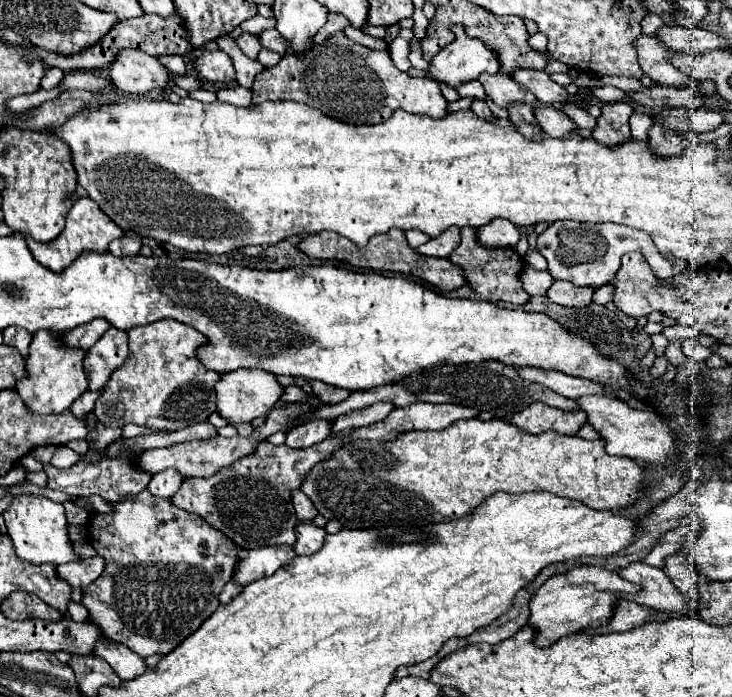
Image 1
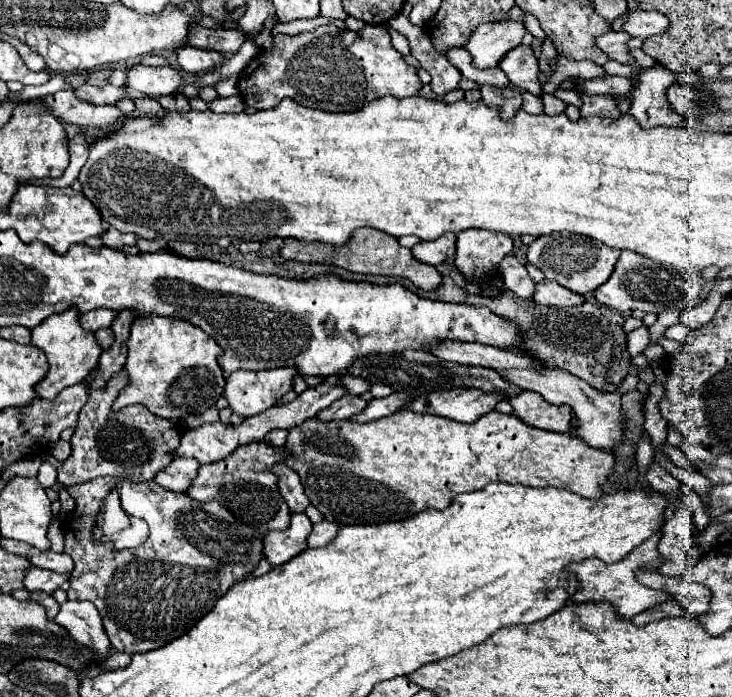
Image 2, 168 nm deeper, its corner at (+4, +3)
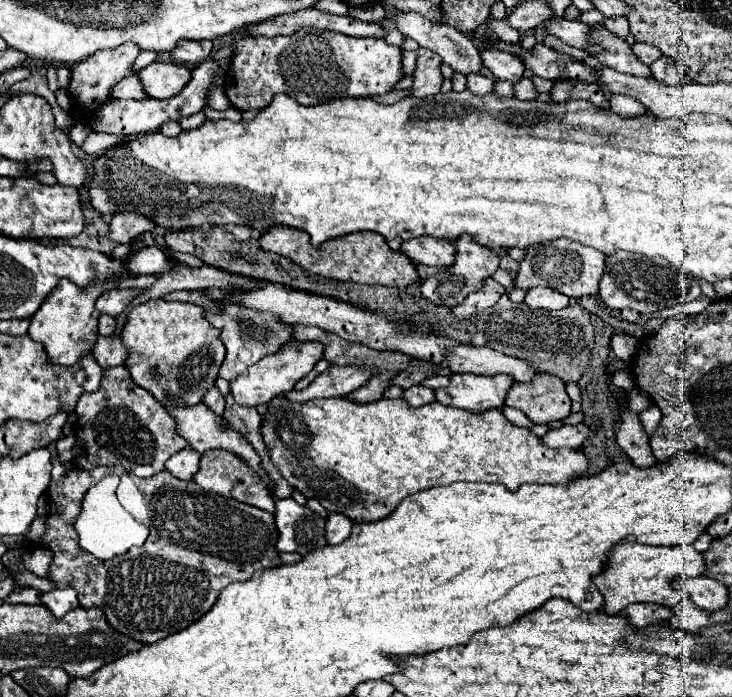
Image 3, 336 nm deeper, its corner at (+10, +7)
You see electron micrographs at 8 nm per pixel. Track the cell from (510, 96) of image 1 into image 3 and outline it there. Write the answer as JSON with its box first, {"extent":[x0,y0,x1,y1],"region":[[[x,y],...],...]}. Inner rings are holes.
{"extent":[390,12,482,74],"region":[[[396,12],[392,18],[390,18],[396,28],[402,32],[402,36],[410,36],[414,42],[418,42],[422,48],[430,48],[434,50],[442,62],[446,62],[452,70],[456,72],[462,72],[462,74],[470,74],[470,72],[480,72],[482,64],[480,64],[480,52],[478,48],[474,46],[474,42],[466,36],[466,34],[460,34],[456,32],[454,28],[450,28],[448,24],[432,24],[430,20],[422,18],[420,14],[416,12]]]}

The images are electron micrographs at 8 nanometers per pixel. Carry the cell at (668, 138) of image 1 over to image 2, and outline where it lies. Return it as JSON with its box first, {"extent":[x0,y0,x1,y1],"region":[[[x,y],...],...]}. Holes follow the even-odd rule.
{"extent":[630,64,686,128],"region":[[[660,64],[640,70],[636,88],[630,96],[632,98],[630,114],[638,120],[642,128],[654,128],[662,124],[686,126],[686,118],[678,116],[666,100],[668,86],[678,82],[676,76],[678,72],[672,72]]]}

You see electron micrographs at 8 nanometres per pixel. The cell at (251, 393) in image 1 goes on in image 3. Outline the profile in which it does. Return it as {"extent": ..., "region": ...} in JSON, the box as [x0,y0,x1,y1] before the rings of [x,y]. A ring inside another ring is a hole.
{"extent":[230,342,324,406],"region":[[[290,342],[284,344],[276,354],[264,356],[260,362],[256,362],[248,372],[240,374],[236,380],[230,382],[230,392],[234,400],[240,406],[258,406],[266,404],[274,396],[286,394],[294,388],[298,380],[302,380],[324,356],[324,346],[320,342]]]}

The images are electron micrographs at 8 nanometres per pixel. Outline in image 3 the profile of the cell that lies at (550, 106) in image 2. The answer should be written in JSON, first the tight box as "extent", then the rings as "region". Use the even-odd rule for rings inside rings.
{"extent":[514,78,538,100],"region":[[[522,78],[518,84],[514,84],[514,96],[518,100],[534,100],[536,94],[538,92],[536,92],[532,80],[528,80],[528,78]]]}

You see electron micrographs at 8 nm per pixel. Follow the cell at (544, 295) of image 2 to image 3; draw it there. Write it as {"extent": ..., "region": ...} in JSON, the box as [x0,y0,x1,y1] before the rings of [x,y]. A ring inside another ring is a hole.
{"extent":[524,286,570,310],"region":[[[540,286],[540,288],[532,288],[526,292],[526,300],[524,300],[530,308],[540,308],[540,310],[562,310],[570,304],[570,298],[566,298],[564,294],[548,288],[548,286]]]}

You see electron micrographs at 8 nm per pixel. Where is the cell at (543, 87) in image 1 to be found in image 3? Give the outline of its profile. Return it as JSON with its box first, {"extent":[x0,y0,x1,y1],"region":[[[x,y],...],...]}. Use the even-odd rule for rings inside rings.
{"extent":[480,50,524,82],"region":[[[482,50],[480,52],[484,66],[498,78],[498,80],[508,80],[508,82],[518,82],[524,74],[524,62],[518,60],[518,56],[504,54],[504,52],[494,52],[494,50]]]}

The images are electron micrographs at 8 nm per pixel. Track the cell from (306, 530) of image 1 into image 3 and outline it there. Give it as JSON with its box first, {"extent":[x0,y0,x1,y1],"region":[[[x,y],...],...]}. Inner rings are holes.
{"extent":[326,514,352,544],"region":[[[328,514],[328,524],[326,524],[326,540],[328,544],[340,544],[350,536],[352,530],[352,520],[342,514]]]}

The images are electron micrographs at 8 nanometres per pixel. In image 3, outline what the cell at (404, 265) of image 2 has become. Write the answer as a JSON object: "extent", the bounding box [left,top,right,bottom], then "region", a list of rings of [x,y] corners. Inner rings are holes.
{"extent":[260,224,418,288],"region":[[[276,224],[268,228],[260,236],[260,246],[268,252],[276,252],[280,256],[290,258],[298,266],[302,266],[308,272],[320,274],[324,278],[334,278],[342,282],[356,282],[356,284],[382,284],[382,286],[396,286],[396,288],[406,288],[418,280],[418,272],[404,256],[402,252],[392,252],[384,240],[384,236],[374,234],[374,232],[354,232],[346,234],[342,238],[334,238],[324,242],[322,246],[312,246],[310,238],[304,230],[290,228]]]}

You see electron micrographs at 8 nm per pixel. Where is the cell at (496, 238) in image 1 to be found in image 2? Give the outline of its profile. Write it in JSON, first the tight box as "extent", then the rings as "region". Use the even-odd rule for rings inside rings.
{"extent":[456,230,514,276],"region":[[[464,230],[456,242],[456,264],[464,276],[486,276],[490,268],[496,268],[500,260],[510,254],[514,242],[504,232],[490,230]]]}

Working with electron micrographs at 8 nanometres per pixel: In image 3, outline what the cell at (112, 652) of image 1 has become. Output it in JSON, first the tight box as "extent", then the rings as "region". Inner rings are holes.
{"extent":[40,588,78,618],"region":[[[54,588],[50,592],[42,592],[40,594],[40,602],[42,606],[46,606],[56,618],[62,618],[68,610],[78,606],[78,598],[76,598],[76,590],[74,588]]]}

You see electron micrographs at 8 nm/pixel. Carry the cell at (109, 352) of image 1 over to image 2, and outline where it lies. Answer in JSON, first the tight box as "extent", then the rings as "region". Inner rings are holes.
{"extent":[94,328,114,350],"region":[[[110,328],[98,330],[98,332],[94,332],[94,336],[96,336],[96,342],[98,342],[98,346],[100,346],[102,350],[108,350],[108,348],[112,346],[112,342],[114,342],[114,334],[112,334]]]}

